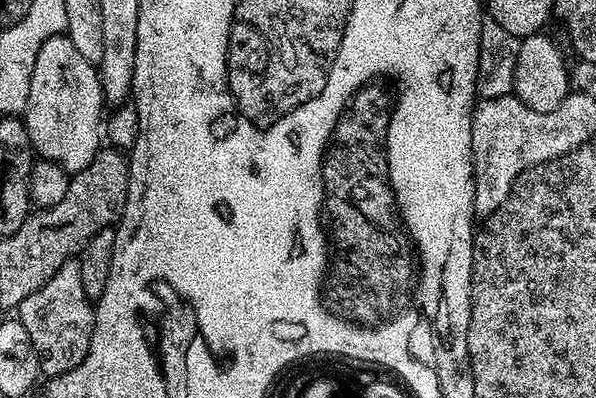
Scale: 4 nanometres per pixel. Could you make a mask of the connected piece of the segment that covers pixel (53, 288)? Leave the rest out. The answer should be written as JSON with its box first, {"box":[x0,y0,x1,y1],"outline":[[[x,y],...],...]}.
{"box":[18,259,94,377],"outline":[[[79,259],[66,261],[63,266],[30,298],[26,298],[18,309],[18,318],[34,342],[34,350],[40,359],[40,370],[45,377],[61,376],[74,370],[86,358],[90,350],[90,338],[94,326],[93,301],[88,299],[86,290],[82,290],[82,270]]]}

